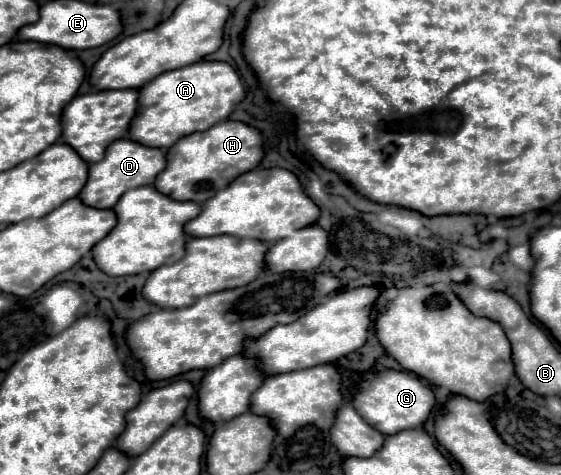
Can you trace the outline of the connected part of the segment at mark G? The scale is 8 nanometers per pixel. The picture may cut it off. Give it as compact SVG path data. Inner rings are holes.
M404 370L370 372L354 396L354 408L384 436L392 436L392 432L402 432L404 428L420 428L430 418L434 406L436 396L432 388L422 384L418 376L412 376Z

